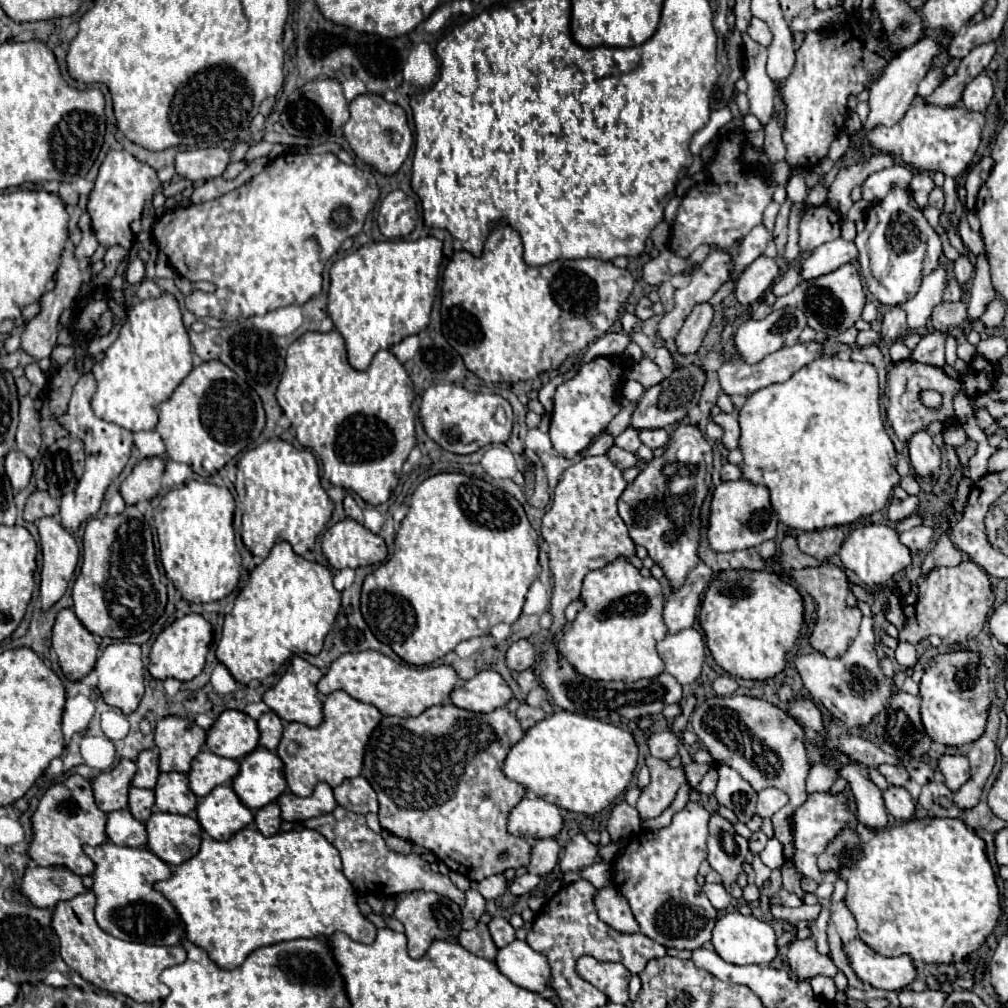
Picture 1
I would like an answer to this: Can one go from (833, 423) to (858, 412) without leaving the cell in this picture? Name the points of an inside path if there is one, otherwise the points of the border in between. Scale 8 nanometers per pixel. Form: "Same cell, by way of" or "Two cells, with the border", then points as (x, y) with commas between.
Same cell, by way of (845, 416)

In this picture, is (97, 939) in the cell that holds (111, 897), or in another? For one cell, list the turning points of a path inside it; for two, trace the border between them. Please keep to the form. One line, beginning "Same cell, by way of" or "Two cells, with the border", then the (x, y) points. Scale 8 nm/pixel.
Two cells, with the border (91, 889), (96, 896), (95, 920), (99, 928), (107, 932), (107, 934), (129, 942), (156, 944), (157, 946), (179, 945)

